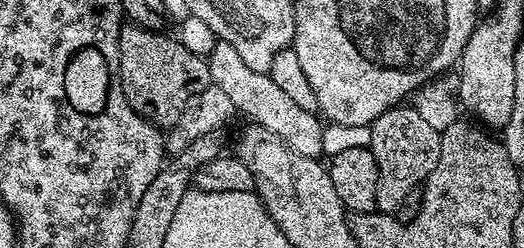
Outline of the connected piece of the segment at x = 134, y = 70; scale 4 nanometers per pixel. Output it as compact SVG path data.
M139 23L124 24L119 31L119 71L117 81L123 84L122 96L136 113L152 123L174 122L185 101L196 92L195 80L205 69L197 54L189 52L179 39L154 33Z

